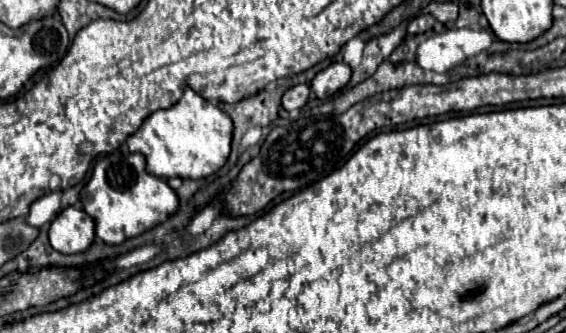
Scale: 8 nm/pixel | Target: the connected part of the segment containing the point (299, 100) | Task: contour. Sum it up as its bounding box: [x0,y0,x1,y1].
[282,85,310,111]

